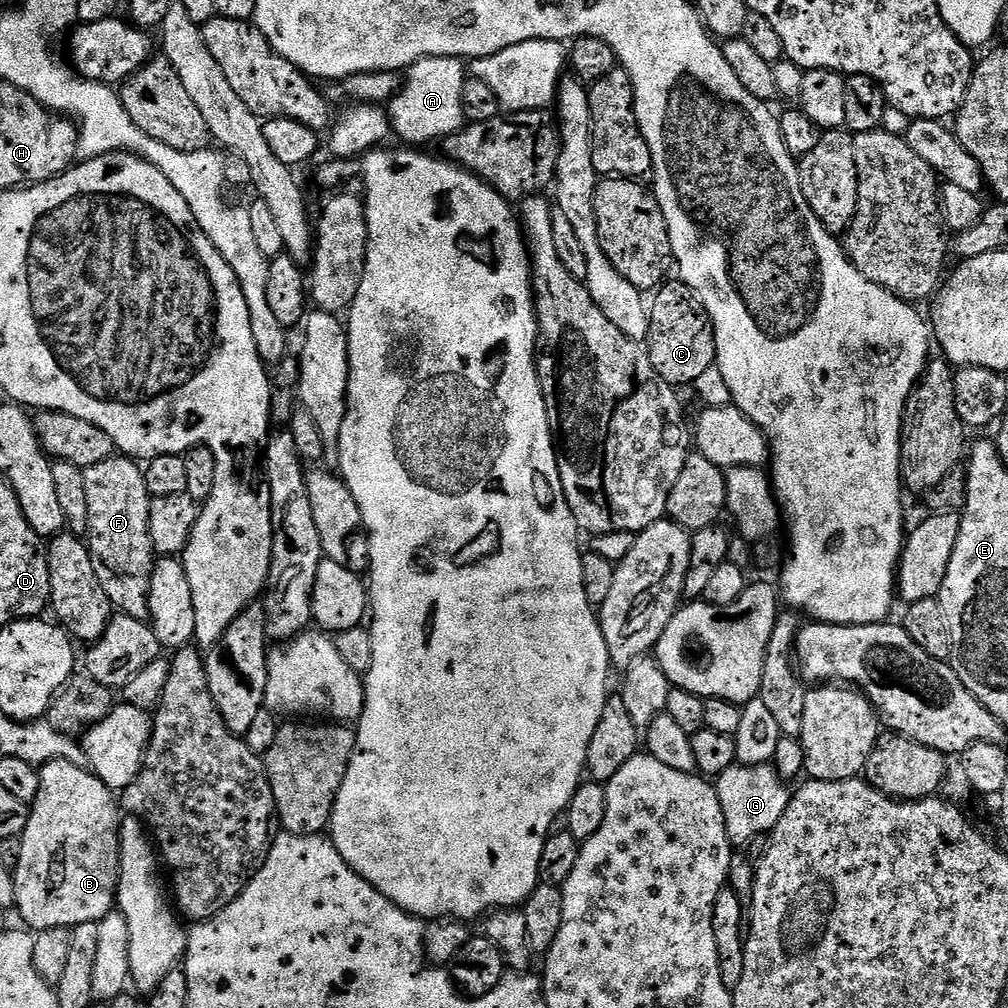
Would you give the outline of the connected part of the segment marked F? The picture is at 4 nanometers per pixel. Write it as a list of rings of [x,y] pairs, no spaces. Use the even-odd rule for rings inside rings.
[[[123,454],[112,456],[106,462],[98,462],[84,469],[86,478],[86,500],[88,502],[88,527],[86,543],[98,567],[98,582],[102,582],[102,590],[106,590],[106,598],[110,598],[116,612],[130,614],[130,618],[149,619],[150,582],[156,569],[158,559],[152,539],[150,538],[150,502],[152,497],[146,490],[144,468],[135,459]]]

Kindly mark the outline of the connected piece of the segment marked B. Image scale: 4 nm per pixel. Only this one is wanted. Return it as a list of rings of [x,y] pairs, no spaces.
[[[52,760],[49,764],[40,768],[40,785],[38,786],[38,798],[30,805],[26,830],[20,837],[22,842],[22,858],[18,858],[18,866],[14,870],[16,882],[15,911],[20,911],[20,916],[25,920],[29,929],[41,932],[51,928],[77,928],[79,924],[94,924],[104,917],[107,912],[113,911],[116,904],[116,887],[120,881],[120,825],[122,823],[122,808],[114,797],[113,789],[105,786],[98,779],[95,772],[88,768],[74,766],[74,762],[65,760]]]

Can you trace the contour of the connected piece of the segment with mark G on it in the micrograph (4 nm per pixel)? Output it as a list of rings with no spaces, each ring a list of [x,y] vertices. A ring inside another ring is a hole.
[[[732,764],[720,776],[715,777],[714,787],[722,814],[726,822],[728,840],[734,846],[748,846],[753,840],[767,837],[778,818],[786,814],[790,799],[790,788],[786,781],[776,772],[772,764]]]

